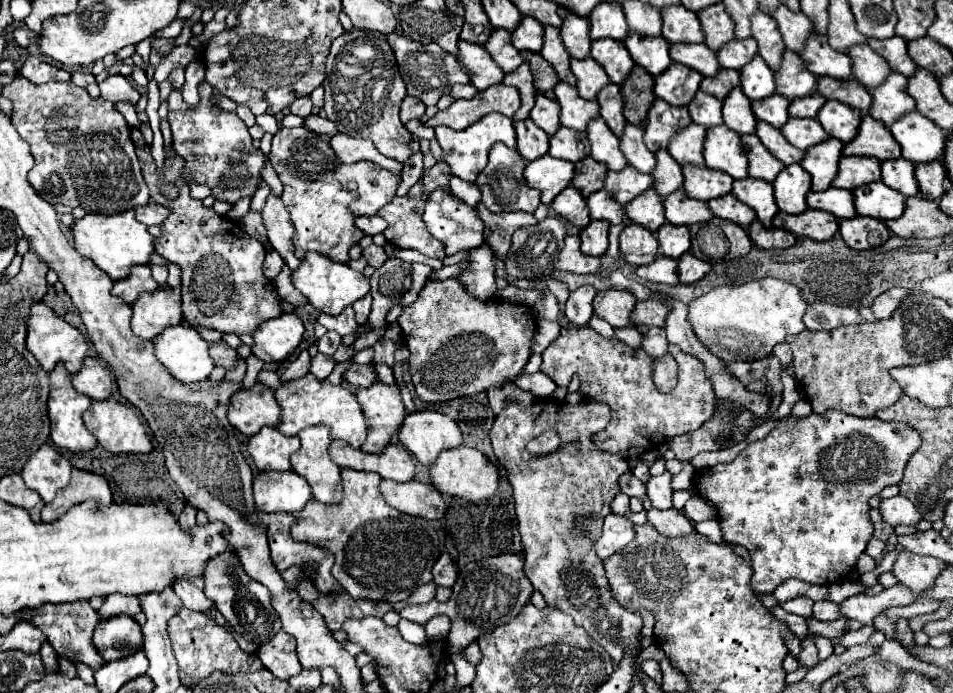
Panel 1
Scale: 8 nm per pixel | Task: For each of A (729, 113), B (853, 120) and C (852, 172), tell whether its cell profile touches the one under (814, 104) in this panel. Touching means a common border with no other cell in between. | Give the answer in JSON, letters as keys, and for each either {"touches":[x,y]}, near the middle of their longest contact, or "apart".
{"A":"apart","B":{"touches":[820,109]},"C":"apart"}

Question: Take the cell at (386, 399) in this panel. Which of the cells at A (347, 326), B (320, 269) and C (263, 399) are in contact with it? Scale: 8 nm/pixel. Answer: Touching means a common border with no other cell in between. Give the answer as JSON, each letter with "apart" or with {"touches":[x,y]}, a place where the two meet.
{"A":"apart","B":"apart","C":"apart"}

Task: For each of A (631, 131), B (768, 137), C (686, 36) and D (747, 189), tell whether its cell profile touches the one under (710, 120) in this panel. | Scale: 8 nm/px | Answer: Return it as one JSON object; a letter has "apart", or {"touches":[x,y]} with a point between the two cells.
{"A":"apart","B":"apart","C":"apart","D":"apart"}

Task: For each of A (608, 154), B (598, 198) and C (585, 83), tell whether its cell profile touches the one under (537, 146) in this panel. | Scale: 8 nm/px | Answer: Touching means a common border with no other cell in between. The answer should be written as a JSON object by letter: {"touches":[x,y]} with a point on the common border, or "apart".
{"A":"apart","B":"apart","C":"apart"}

